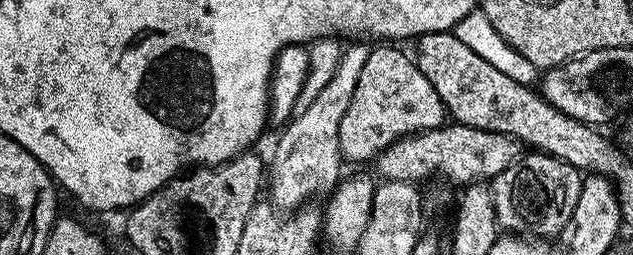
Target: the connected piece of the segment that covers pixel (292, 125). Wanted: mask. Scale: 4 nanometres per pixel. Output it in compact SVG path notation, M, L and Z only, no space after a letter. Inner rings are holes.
M354 42L350 49L338 57L336 74L320 95L304 110L304 114L294 116L281 129L282 137L274 148L274 157L268 160L268 200L275 208L289 214L309 205L317 192L333 193L343 175L344 157L340 150L340 122L352 102L352 93L356 90L356 81L364 62L368 62L371 49L362 42ZM339 175L339 176L338 176ZM270 192L270 196L269 196Z

